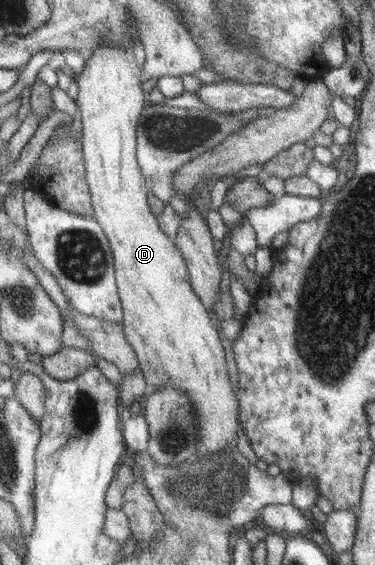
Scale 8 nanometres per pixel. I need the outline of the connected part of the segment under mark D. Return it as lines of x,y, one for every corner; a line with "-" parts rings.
101,45
88,56
80,71
79,80
76,81
76,104
81,112
83,126
81,140
84,163
87,165
88,187
91,189
90,196
95,209
93,218
103,226
104,233
111,242
116,284
119,286
119,296
124,308
124,319
121,322
124,326
123,332
136,352
141,373
147,381
147,393
153,393
165,386
176,386
180,388
180,392
187,393
188,400
194,406
196,420
200,421
198,455
201,449
204,454
216,454
229,447
237,436
237,398
229,380
225,348
219,332
215,330
215,324
207,314
207,306
192,289
191,274
183,254
168,234
165,234
158,216
152,212
148,203
151,189
136,156
136,135
139,134
137,120
145,106
145,96
141,90
142,68
135,60
131,66
130,54
131,50
117,48
115,45

